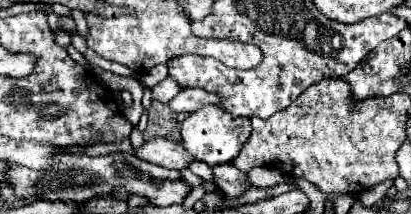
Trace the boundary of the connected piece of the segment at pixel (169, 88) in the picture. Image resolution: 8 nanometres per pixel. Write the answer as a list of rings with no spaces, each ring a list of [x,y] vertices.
[[[166,77],[166,79],[160,81],[158,85],[154,85],[150,91],[152,91],[152,99],[154,99],[154,101],[168,103],[168,101],[180,91],[180,87],[178,87],[178,83],[174,83],[174,79]]]

